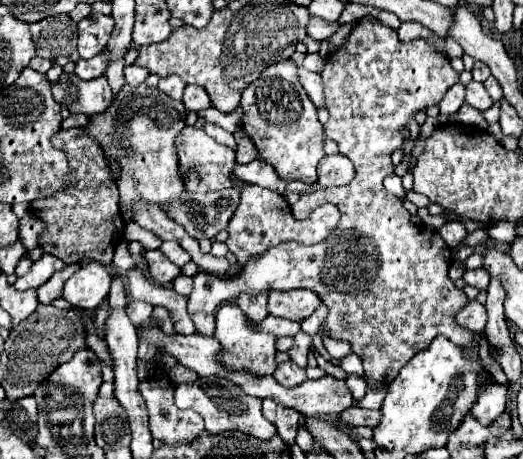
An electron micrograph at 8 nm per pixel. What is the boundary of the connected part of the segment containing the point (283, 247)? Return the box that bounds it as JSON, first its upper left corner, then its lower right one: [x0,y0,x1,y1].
[189,17,469,385]

